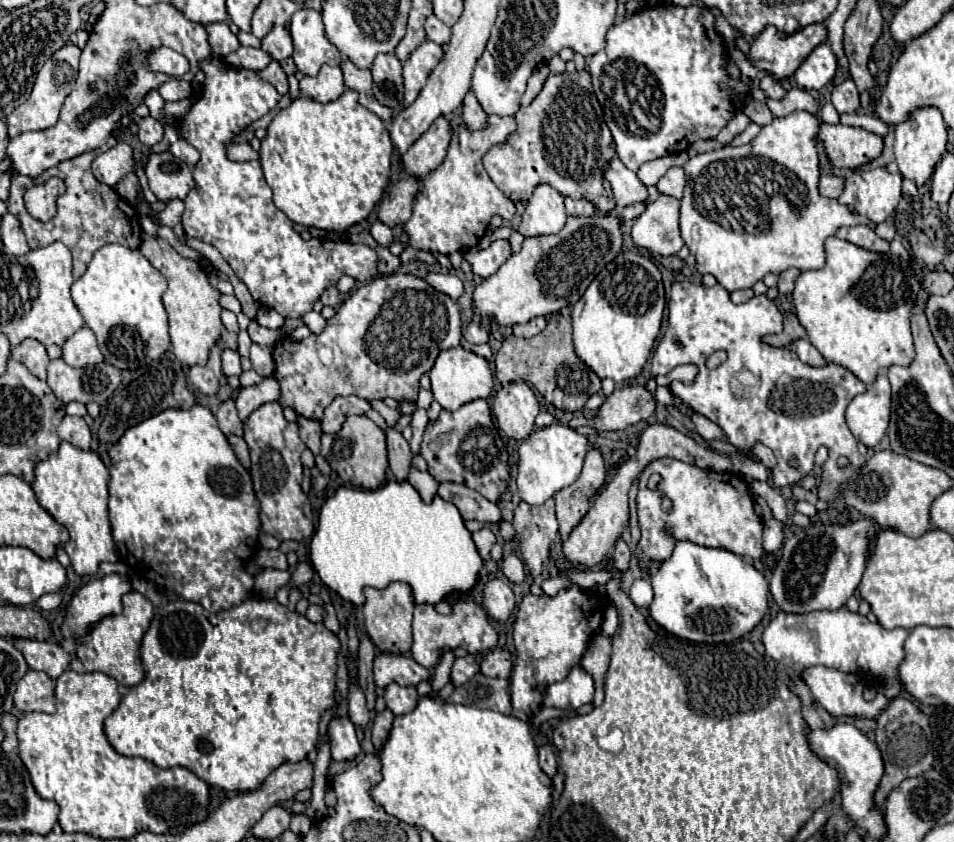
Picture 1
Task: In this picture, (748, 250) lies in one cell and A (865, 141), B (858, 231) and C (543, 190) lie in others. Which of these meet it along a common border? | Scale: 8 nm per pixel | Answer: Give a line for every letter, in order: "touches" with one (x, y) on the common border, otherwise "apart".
A: touches (817, 131)
B: touches (847, 226)
C: apart

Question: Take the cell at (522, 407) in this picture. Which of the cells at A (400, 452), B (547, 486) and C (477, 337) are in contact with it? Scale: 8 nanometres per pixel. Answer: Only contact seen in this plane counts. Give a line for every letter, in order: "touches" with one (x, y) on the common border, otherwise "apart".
A: apart
B: touches (527, 436)
C: apart

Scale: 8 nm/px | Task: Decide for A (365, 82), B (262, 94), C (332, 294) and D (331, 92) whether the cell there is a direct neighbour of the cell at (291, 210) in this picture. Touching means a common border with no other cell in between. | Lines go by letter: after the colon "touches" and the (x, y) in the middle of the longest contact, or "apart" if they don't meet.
A: touches (366, 107)
B: touches (272, 193)
C: apart
D: touches (320, 101)

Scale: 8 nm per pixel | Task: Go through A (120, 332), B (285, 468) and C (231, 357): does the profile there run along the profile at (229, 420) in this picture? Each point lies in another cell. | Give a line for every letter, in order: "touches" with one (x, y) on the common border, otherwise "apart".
A: apart
B: touches (242, 428)
C: apart

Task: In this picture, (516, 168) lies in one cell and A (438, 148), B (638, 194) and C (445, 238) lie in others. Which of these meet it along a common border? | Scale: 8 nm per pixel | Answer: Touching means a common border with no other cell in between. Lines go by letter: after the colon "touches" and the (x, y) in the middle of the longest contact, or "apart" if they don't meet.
A: apart
B: touches (607, 180)
C: touches (487, 171)

